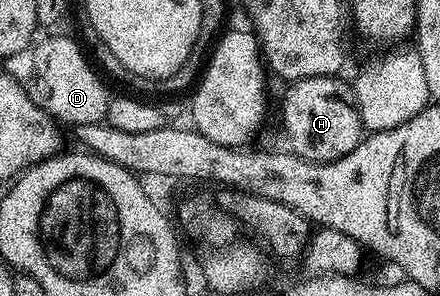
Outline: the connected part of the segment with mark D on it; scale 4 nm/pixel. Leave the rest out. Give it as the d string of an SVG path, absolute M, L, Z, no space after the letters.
M51 35L38 43L39 40L30 52L29 94L32 101L46 115L60 124L71 123L72 128L104 122L107 117L109 92L106 85L99 80L100 72L93 66L92 60L83 56L78 41L67 35Z

